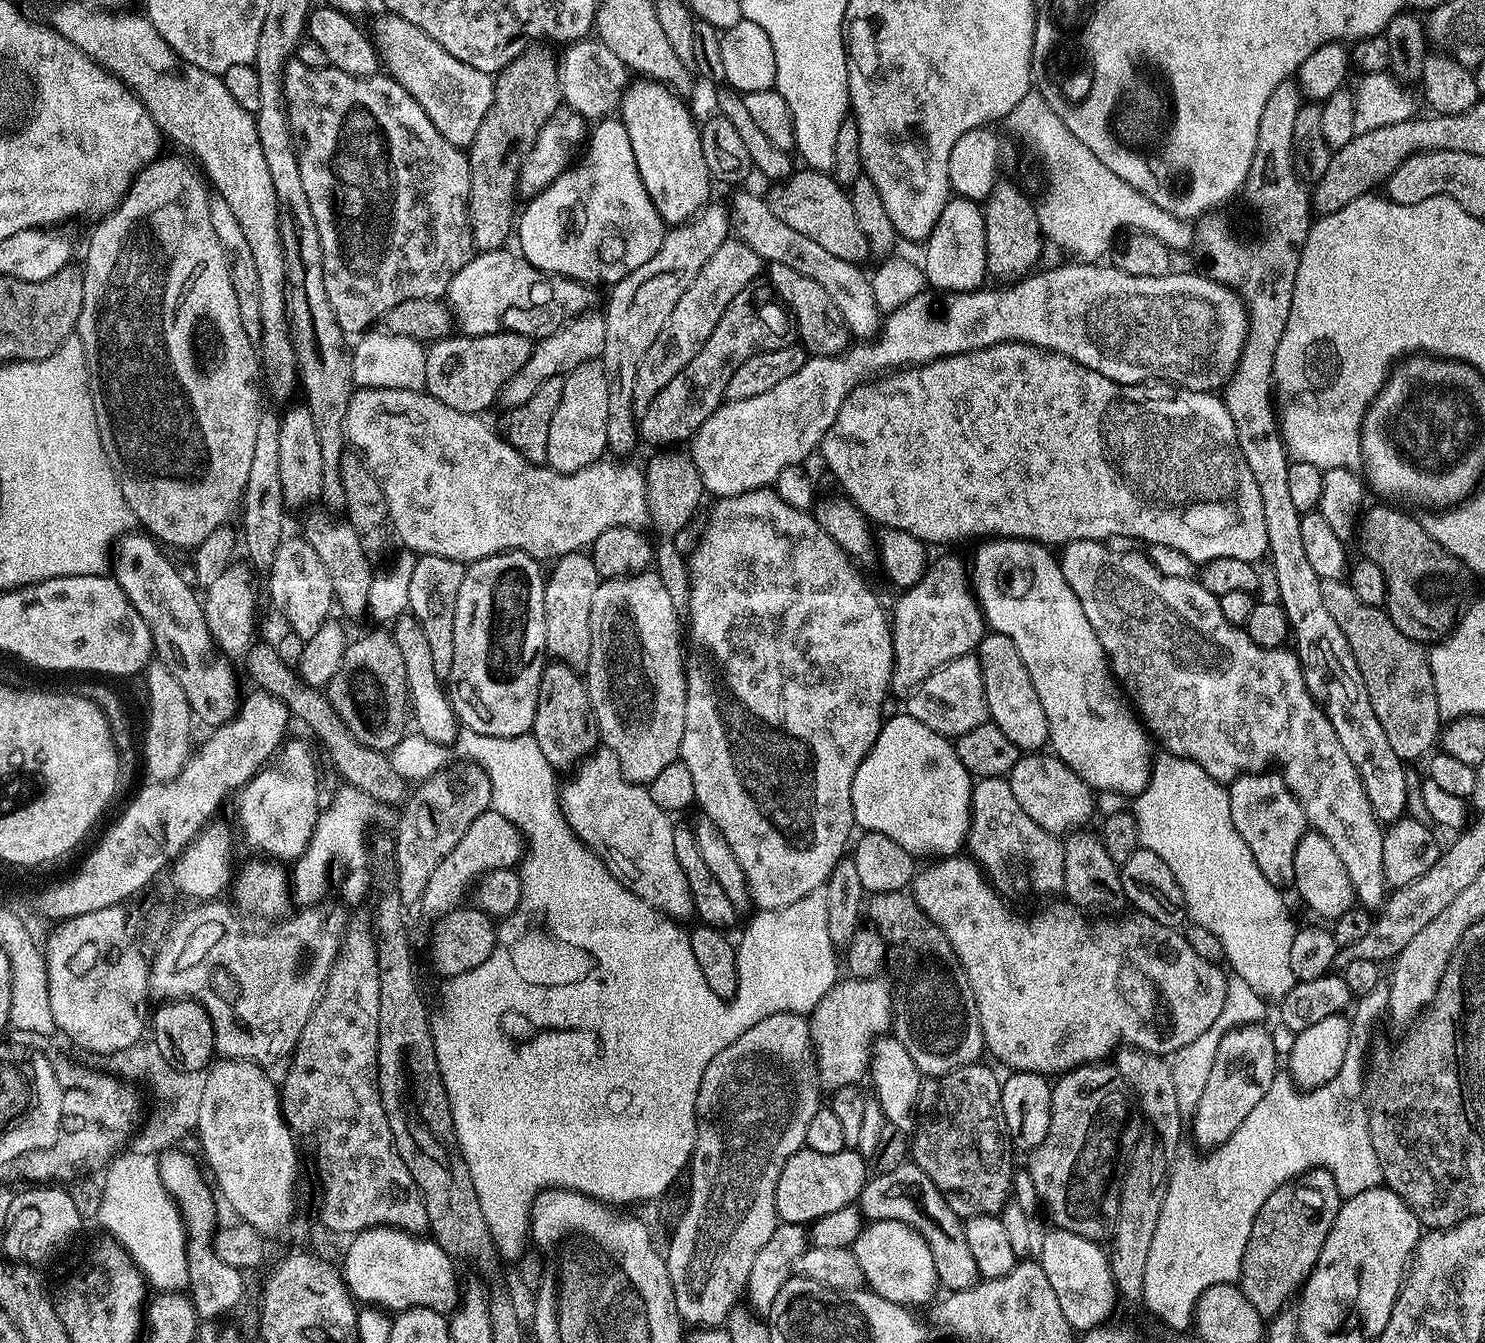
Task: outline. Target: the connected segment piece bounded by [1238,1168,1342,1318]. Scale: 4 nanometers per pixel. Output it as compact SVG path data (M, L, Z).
M1313 1168L1278 1187L1258 1210L1242 1258L1238 1287L1261 1316L1275 1316L1292 1295L1293 1299L1301 1291L1322 1254L1326 1234L1338 1218L1341 1203L1333 1171Z

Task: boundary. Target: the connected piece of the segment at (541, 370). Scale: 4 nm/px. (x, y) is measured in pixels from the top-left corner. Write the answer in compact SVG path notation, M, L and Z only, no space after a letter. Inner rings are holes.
M589 310L575 317L574 322L561 327L560 331L554 334L543 337L533 347L530 358L526 358L526 366L522 366L522 370L518 370L518 374L514 374L514 378L505 383L500 392L499 403L504 404L505 409L522 406L522 402L527 402L533 396L534 390L542 386L542 382L555 376L565 377L578 366L582 366L582 362L600 360L603 357L606 346L606 322L603 311L595 311Z

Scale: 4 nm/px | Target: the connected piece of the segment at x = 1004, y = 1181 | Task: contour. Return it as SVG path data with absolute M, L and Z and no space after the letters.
M977 1062L923 1082L925 1084L920 1088L920 1102L918 1098L918 1123L914 1128L916 1136L914 1132L910 1140L911 1163L919 1166L931 1178L936 1189L946 1198L950 1210L954 1210L960 1219L999 1215L1014 1192L1013 1149L1010 1147L1008 1129L1004 1126L1001 1077L996 1077L995 1070L987 1068L984 1062Z

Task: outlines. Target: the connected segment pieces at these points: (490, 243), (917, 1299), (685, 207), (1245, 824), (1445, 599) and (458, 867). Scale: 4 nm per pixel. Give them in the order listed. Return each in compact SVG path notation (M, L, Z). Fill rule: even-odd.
M536 46L523 52L495 75L491 108L466 154L470 166L469 224L473 247L479 251L498 249L508 242L516 216L511 193L514 196L519 185L520 168L533 149L542 126L563 103L559 61L557 55L546 48L549 47Z
M897 1220L871 1221L861 1229L851 1249L864 1275L867 1291L886 1298L886 1302L905 1306L927 1305L933 1299L931 1296L940 1284L936 1255L912 1225Z
M636 78L625 91L618 109L618 118L630 136L630 147L634 150L634 162L638 162L642 186L646 186L654 210L658 210L668 226L687 224L709 203L708 195L714 189L712 175L706 170L706 158L702 158L700 129L680 100L683 99L667 85Z
M1276 770L1248 772L1227 785L1230 814L1242 842L1250 846L1258 870L1277 888L1287 889L1295 881L1294 854L1310 825L1298 798L1288 788L1283 776Z
M1380 504L1377 508L1370 507L1363 513L1358 524L1358 541L1364 547L1363 555L1367 559L1373 560L1386 574L1386 590L1388 591L1388 603L1386 611L1388 617L1406 634L1406 638L1421 642L1439 642L1456 627L1458 623L1458 608L1456 612L1456 599L1460 596L1460 579L1466 576L1465 569L1460 563L1460 559L1451 556L1446 549L1425 530L1423 523L1419 519L1407 516L1404 512L1399 512L1396 508L1387 508Z
M489 810L478 814L474 822L470 822L470 830L462 834L458 846L438 862L438 870L430 874L430 882L426 882L422 908L432 915L432 918L447 916L465 903L464 895L469 895L474 882L488 875L489 872L503 868L515 869L526 855L526 841L516 827L502 814Z

